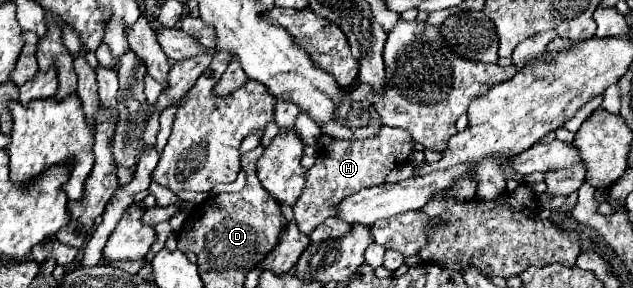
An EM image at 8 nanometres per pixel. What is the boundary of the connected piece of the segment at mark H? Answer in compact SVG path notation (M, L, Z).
M382 126L380 134L366 140L336 140L330 148L320 150L316 164L308 170L306 186L302 190L302 196L298 198L294 206L294 216L298 230L306 236L312 234L312 230L322 224L326 218L334 214L332 206L344 200L346 196L356 194L362 188L372 188L376 184L382 184L386 174L398 166L402 166L408 156L412 154L410 134L406 130Z

